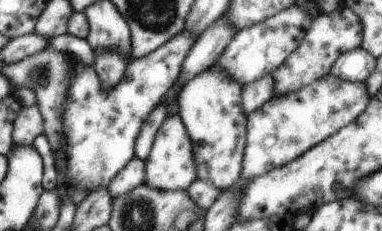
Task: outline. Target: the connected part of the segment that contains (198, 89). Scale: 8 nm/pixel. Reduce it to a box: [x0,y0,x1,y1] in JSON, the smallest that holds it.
[177,60,247,191]

